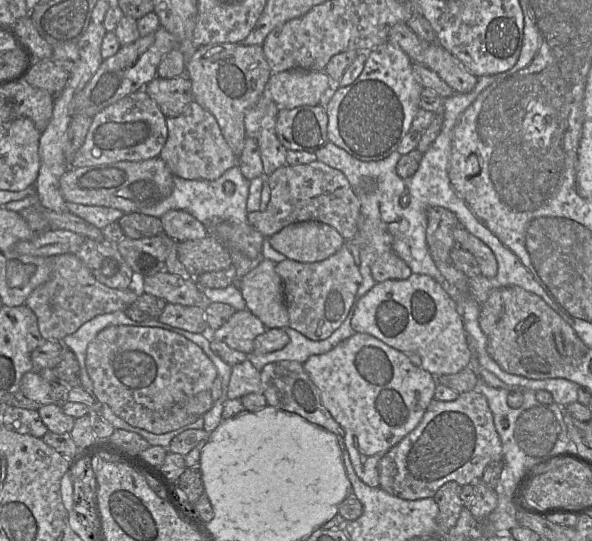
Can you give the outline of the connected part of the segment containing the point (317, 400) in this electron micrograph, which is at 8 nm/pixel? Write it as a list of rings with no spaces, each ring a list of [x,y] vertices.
[[[288,360],[268,363],[260,371],[260,381],[262,394],[266,397],[268,406],[297,414],[308,422],[335,434],[341,447],[340,437],[344,437],[344,431],[323,406],[319,391],[305,371],[303,364]]]

